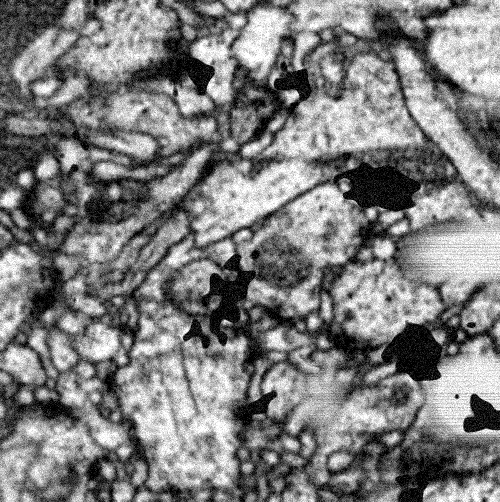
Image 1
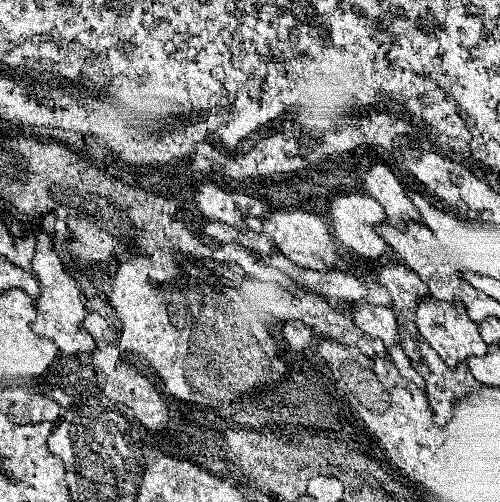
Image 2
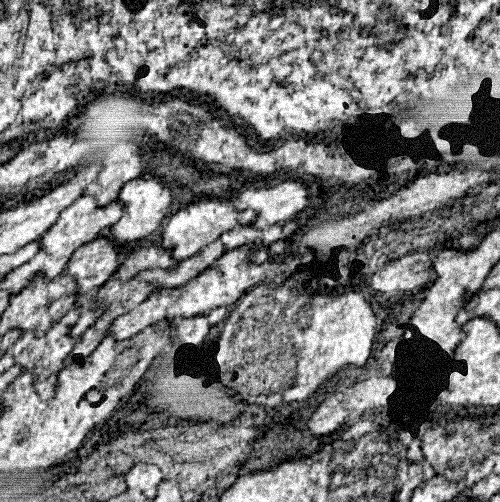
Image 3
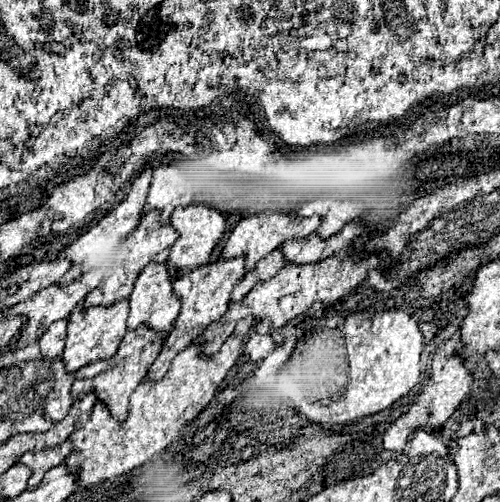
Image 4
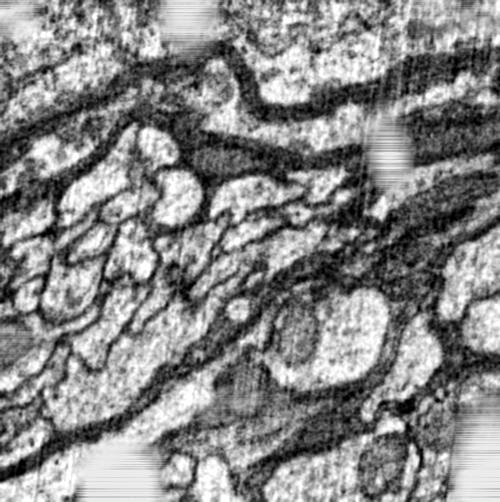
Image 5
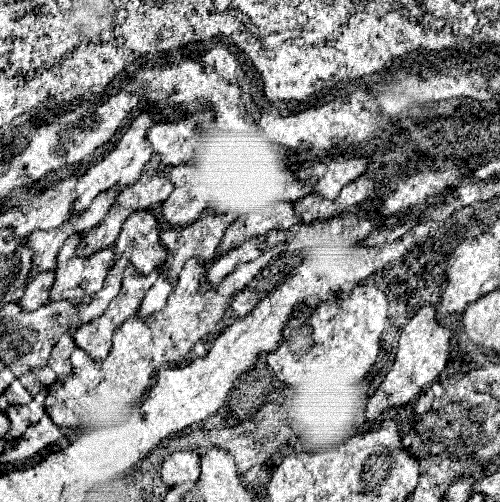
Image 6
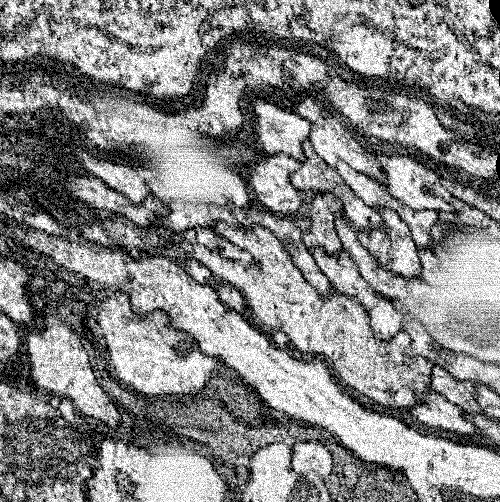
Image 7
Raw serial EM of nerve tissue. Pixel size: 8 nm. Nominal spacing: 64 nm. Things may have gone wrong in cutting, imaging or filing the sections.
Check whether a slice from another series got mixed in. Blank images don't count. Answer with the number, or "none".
1

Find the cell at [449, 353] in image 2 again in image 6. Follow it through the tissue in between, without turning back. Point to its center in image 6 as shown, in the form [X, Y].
[76, 277]

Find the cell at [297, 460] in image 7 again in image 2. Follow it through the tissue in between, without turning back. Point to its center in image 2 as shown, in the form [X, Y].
[325, 491]

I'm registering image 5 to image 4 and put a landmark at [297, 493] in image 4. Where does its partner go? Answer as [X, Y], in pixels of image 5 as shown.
[261, 462]

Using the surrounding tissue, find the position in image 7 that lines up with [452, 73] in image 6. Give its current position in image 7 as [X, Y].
[10, 92]

